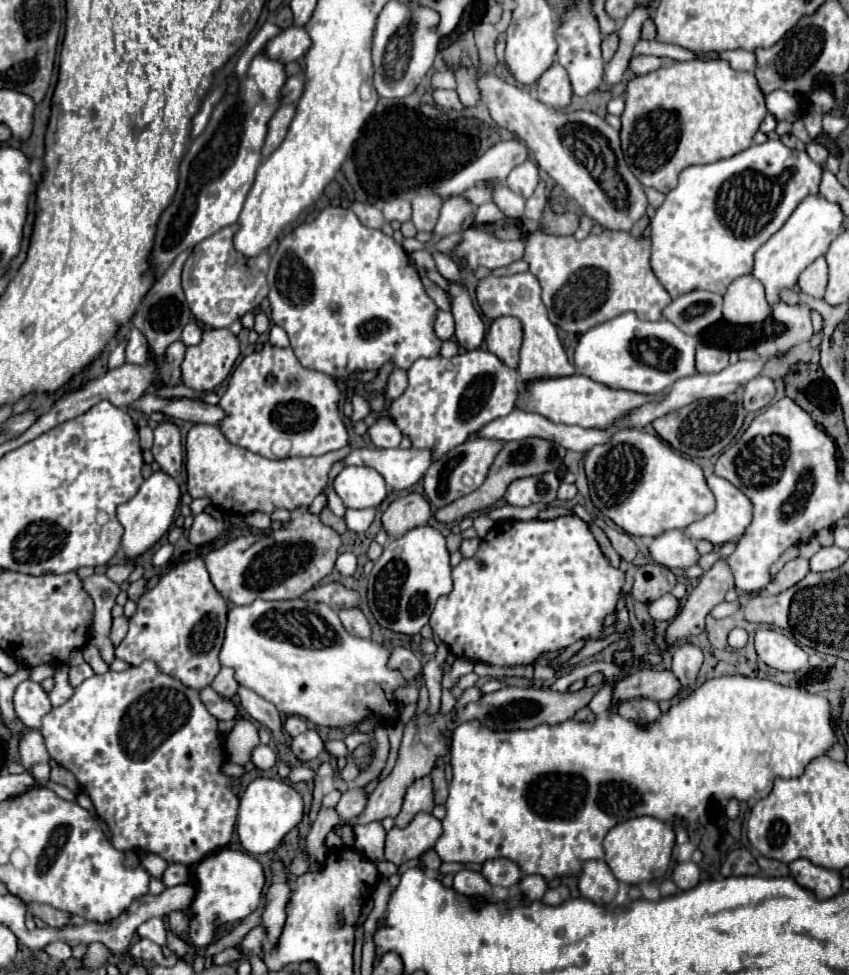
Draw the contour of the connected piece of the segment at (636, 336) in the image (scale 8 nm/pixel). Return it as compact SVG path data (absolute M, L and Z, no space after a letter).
M622 313L606 323L592 327L578 339L574 365L578 373L610 389L654 395L668 389L678 379L696 373L694 349L696 339L676 329L676 325L670 321L640 321L636 313Z

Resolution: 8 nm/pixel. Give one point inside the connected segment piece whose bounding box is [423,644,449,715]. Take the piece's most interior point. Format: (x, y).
(432, 671)

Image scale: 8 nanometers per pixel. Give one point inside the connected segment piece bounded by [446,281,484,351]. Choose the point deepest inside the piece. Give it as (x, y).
(469, 328)

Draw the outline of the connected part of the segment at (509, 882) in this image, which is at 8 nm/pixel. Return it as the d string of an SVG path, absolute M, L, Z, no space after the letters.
M498 857L498 859L490 859L482 865L482 871L480 871L486 881L494 887L494 885L502 885L502 887L514 887L518 885L522 873L518 869L518 865L510 859L504 859L504 857Z

